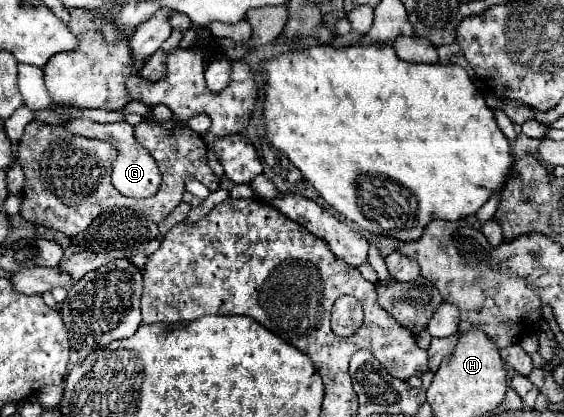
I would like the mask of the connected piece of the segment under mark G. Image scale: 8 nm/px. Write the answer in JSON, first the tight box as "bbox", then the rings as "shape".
{"bbox":[62,119,160,197],"shape":[[[70,119],[70,121],[62,123],[62,127],[68,129],[68,133],[72,133],[72,135],[108,141],[118,149],[118,159],[112,165],[112,185],[116,185],[116,189],[122,195],[126,195],[126,197],[152,197],[156,193],[156,189],[160,187],[160,171],[156,167],[156,161],[152,159],[152,155],[146,149],[142,149],[134,141],[134,127],[132,125],[128,125],[124,121],[100,125],[100,123],[94,123],[90,119]]]}

